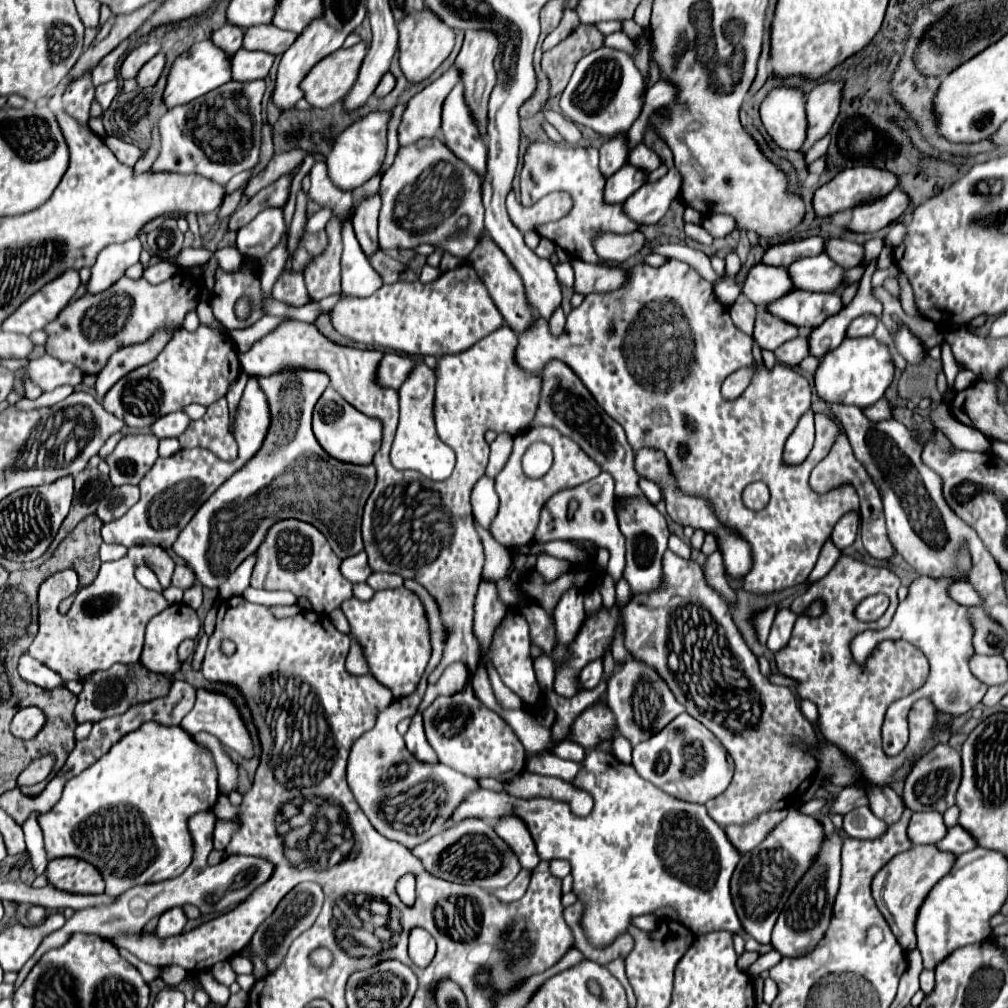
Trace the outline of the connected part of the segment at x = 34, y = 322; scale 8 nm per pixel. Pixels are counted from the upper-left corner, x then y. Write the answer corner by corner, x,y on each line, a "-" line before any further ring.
67,270
55,282
49,282
43,286
43,290
37,290
37,294
31,294
15,314
9,314
3,322
5,332
17,332
17,334
31,334
35,330
43,330
49,322
53,322
59,312
71,302
77,288
81,286
81,278
77,270

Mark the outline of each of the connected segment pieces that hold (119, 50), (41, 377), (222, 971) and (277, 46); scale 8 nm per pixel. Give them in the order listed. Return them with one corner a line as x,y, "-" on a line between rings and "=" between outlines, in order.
135,36
127,38
125,42
121,42
121,46
117,46
113,52
109,52
109,54
95,66
95,72
93,72
93,84
95,84
95,86
113,80
113,76
115,76
115,64
117,64
117,60
123,56
123,52
127,50
129,42
133,42
133,40
135,40
=
49,354
41,356
39,360
31,360
27,370
31,378
41,386
43,392
63,384
77,386
83,380
83,370
79,370
77,366
71,366
69,362
59,362
57,358
51,358
=
217,962
211,970
215,974
215,980
221,982
221,984
225,984
225,986
231,986
235,982
235,978
237,978
237,974
229,966
229,962
=
273,24
251,26
251,28
243,30
243,48
261,50
261,52
277,56
277,54
283,54
295,42
295,38
297,38
297,34
279,30

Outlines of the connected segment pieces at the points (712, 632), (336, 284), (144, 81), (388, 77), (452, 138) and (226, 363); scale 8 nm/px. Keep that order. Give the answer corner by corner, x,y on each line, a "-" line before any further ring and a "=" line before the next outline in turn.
667,550
663,556
663,584
657,590
647,594
631,594
629,602
623,606
615,602
611,608
601,606
595,614
585,616
579,634
569,644
567,660
555,666
553,690
559,696
571,698
577,694
579,672
583,670
583,666
587,666
587,662
593,662
597,658
603,660
605,650
611,650
617,624
623,624
623,642
631,658
647,662
647,666
651,666
667,682
677,702
681,702
693,718
703,722
703,726
719,738
719,742
733,758
735,774
729,788
705,804
709,816
721,828
729,824
751,822
751,818
765,810
777,810
783,806
791,808
801,800
801,796
815,780
817,762
805,752
805,746
815,744
817,734
811,722
803,718
793,690
787,686
773,686
759,672
757,658
747,646
739,628
735,626
727,602
707,586
701,566
697,562
683,560
671,550
=
333,216
327,222
327,248
309,260
305,266
305,286
311,300
321,300
325,296
341,294
341,252
343,252
343,240
341,240
341,226
343,220
339,216
=
157,54
155,58
151,58
151,62
147,62
145,66
143,66
143,70
139,70
139,74
137,74
137,84
139,84
139,88
147,88
147,86
155,86
155,82
157,82
157,78
159,78
159,74
161,74
161,70
163,70
163,66
165,66
165,54
=
387,72
387,74
381,78
381,82
377,84
375,96
377,96
377,98
383,98
383,96
387,96
393,88
395,88
395,76
393,76
391,72
=
458,83
443,104
443,138
451,152
467,162
481,178
487,166
487,144
471,118
463,98
463,84
=
203,324
195,332
181,328
153,362
133,370
105,394
103,408
131,428
149,428
157,418
183,410
193,402
203,406
217,402
227,394
227,386
235,382
239,374
239,352
235,352
225,332

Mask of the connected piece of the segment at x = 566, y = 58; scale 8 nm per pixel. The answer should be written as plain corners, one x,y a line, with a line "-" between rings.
581,24
555,48
543,52
541,68
551,80
551,96
563,92
577,62
601,46
603,46
603,34
595,26

